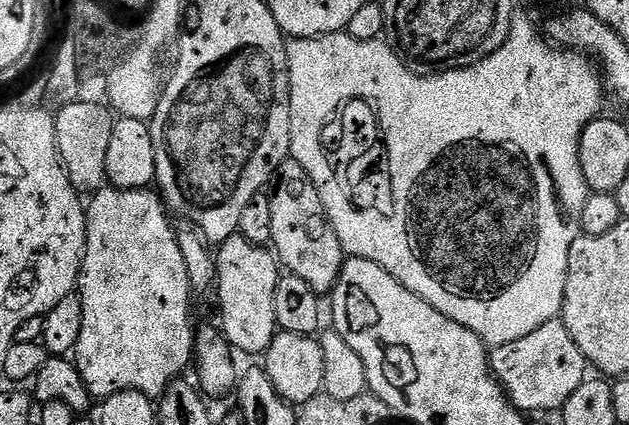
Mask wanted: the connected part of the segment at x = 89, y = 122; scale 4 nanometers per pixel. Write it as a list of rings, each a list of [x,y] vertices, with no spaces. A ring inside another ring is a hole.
[[[79,101],[60,109],[54,115],[56,145],[62,164],[68,173],[68,181],[82,197],[93,196],[94,192],[101,191],[108,183],[106,177],[108,144],[112,141],[112,129],[116,119],[109,106],[99,103]]]

